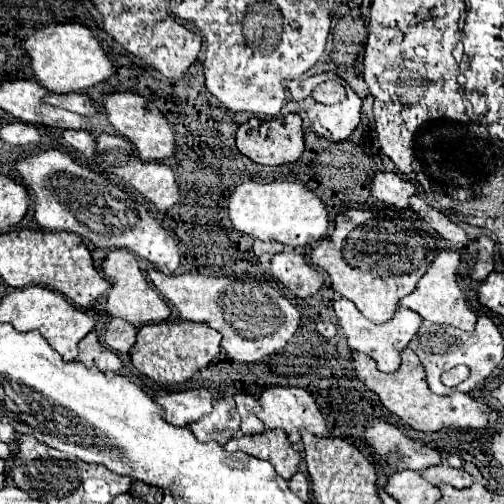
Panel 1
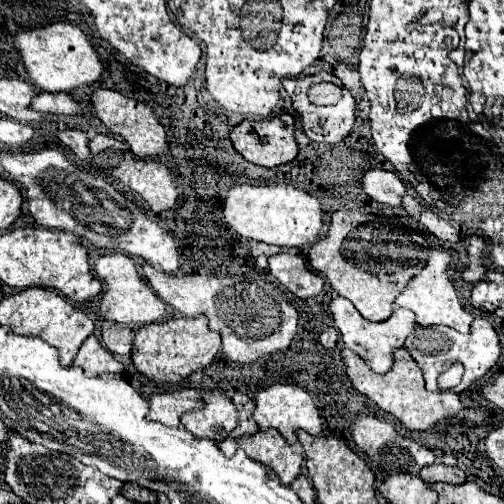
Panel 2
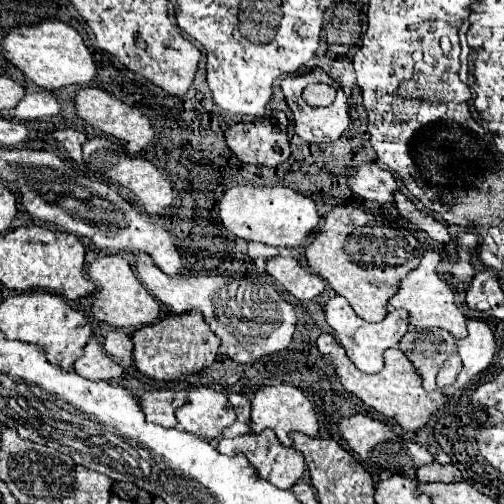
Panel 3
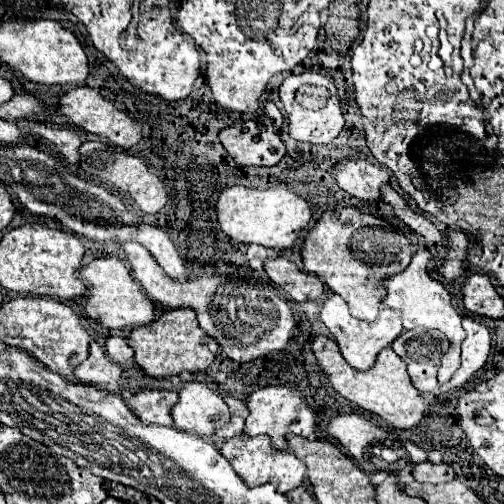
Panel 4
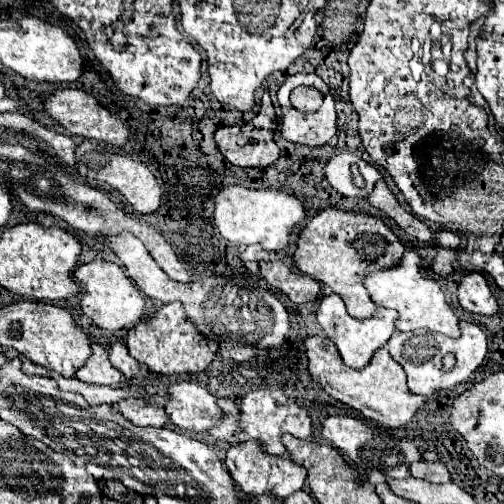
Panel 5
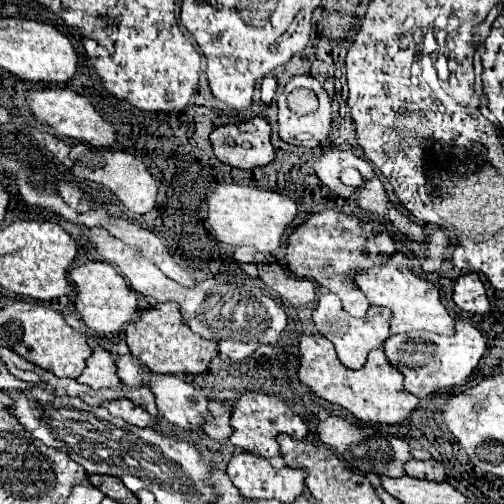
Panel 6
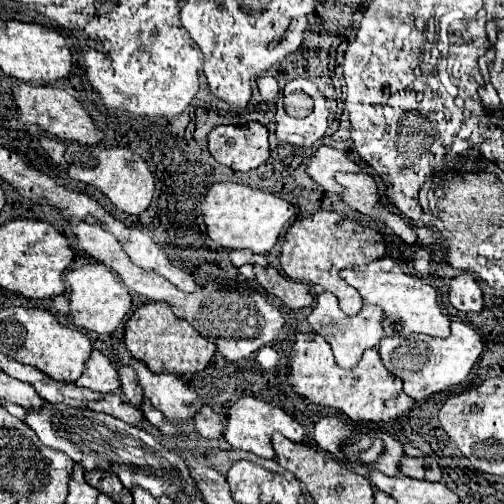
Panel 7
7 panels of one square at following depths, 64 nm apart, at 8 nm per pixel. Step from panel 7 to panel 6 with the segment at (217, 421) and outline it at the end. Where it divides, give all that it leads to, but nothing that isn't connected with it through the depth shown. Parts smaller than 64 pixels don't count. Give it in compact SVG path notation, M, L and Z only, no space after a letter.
M210 402L212 414L214 414L214 422L204 424L204 432L214 438L214 440L226 440L232 434L232 426L230 426L230 408L224 406L222 402Z

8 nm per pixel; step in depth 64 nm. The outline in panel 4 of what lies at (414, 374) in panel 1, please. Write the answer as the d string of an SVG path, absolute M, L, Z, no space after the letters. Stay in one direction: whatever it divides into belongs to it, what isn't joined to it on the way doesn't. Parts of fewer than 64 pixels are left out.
M316 336L312 342L312 350L318 358L320 368L328 374L332 386L350 402L358 404L360 408L378 414L380 418L388 420L394 428L414 428L420 424L420 420L424 418L426 406L430 406L430 402L436 400L434 394L424 394L420 390L414 388L410 374L406 370L406 362L396 356L396 352L392 348L386 348L384 352L380 352L378 356L378 364L376 368L370 368L368 372L358 372L354 370L342 356L338 344L328 338L328 336Z

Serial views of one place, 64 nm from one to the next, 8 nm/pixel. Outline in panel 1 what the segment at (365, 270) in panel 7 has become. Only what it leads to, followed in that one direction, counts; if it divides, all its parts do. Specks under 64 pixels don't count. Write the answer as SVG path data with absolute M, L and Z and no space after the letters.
M440 252L428 272L420 278L416 290L400 300L402 306L418 312L424 320L436 322L436 324L452 324L460 330L472 330L476 326L476 312L468 306L464 292L458 286L458 266L460 266L460 254L458 252Z

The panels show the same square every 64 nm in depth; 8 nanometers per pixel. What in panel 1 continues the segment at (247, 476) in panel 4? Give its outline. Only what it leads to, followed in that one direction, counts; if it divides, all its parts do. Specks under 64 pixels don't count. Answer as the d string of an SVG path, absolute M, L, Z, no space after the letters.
M264 430L262 434L236 436L230 438L224 448L228 452L242 450L250 456L268 460L284 480L290 480L292 472L296 472L300 462L300 454L292 448L284 430Z

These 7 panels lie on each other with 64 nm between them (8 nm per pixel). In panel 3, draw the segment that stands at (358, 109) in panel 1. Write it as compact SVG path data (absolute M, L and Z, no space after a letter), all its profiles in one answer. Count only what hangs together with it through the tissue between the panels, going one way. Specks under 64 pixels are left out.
M294 76L282 82L286 102L294 112L296 134L306 142L316 142L316 144L338 140L344 134L344 130L350 126L348 96L342 90L338 90L338 96L330 106L310 108L302 98L302 90L308 84L308 76L300 76L300 78Z

